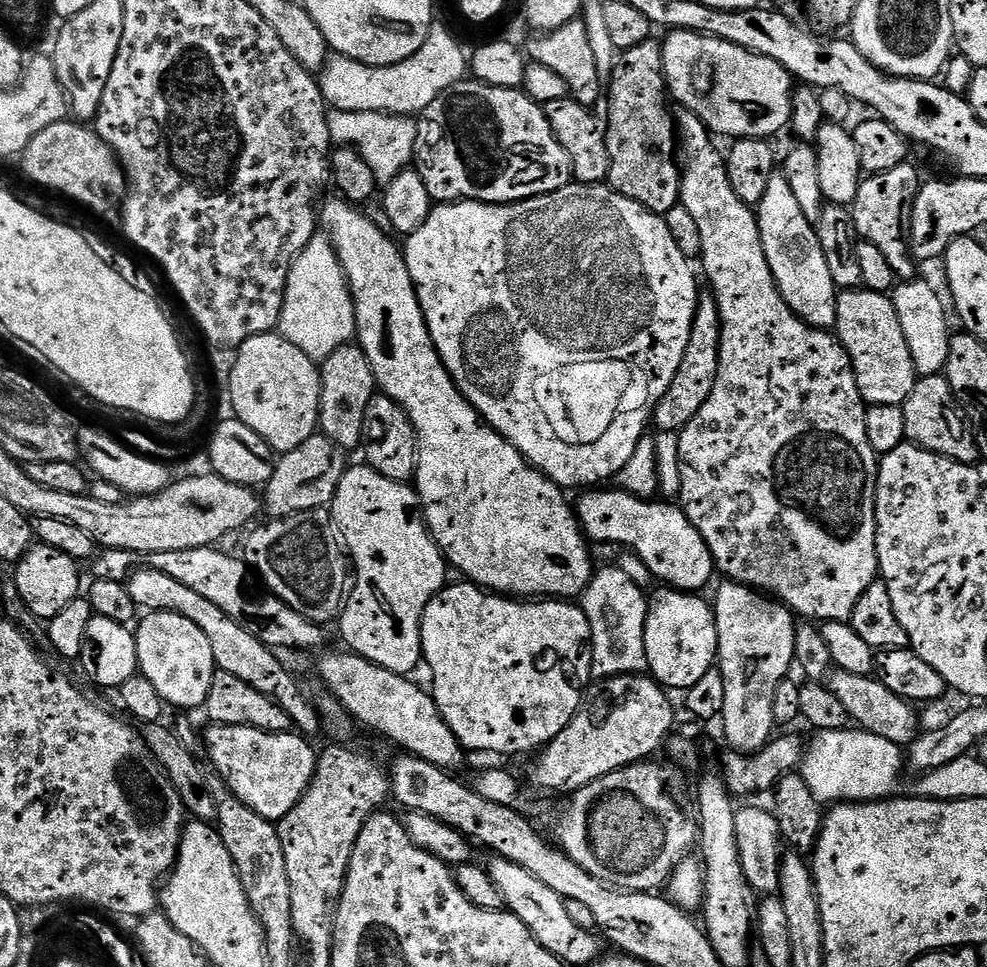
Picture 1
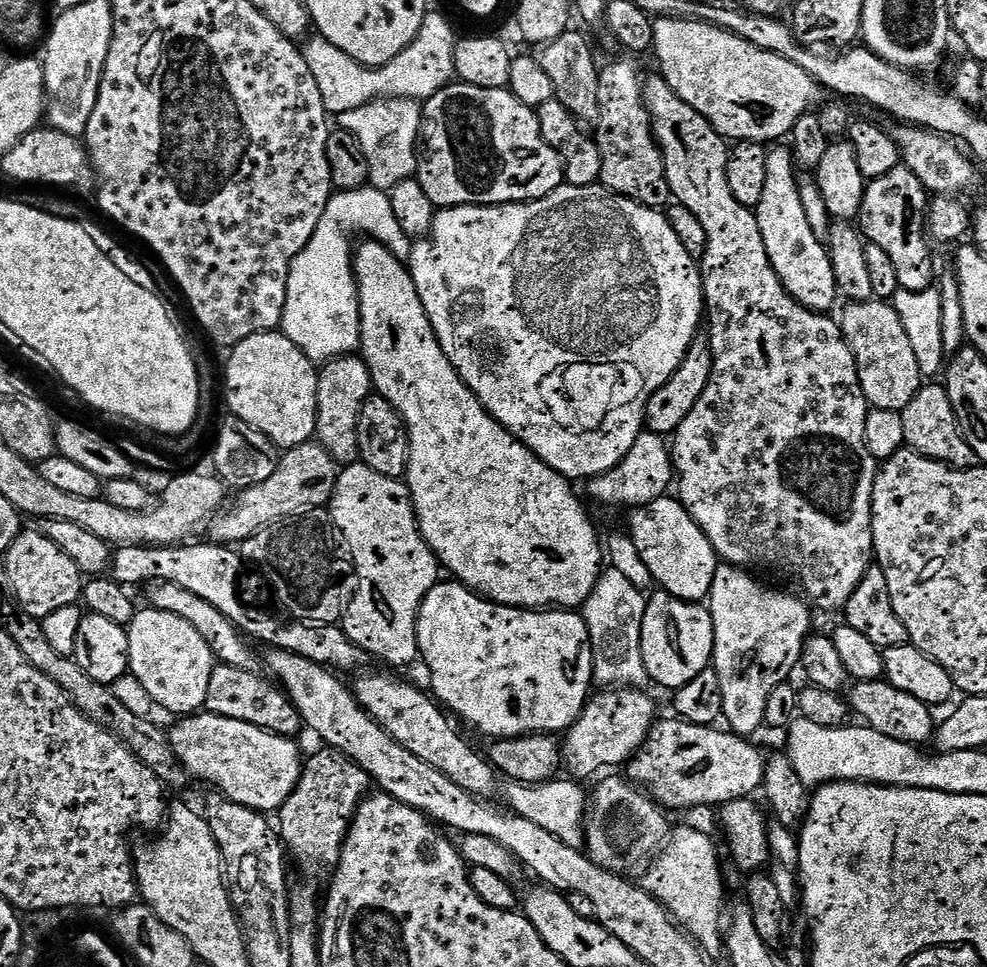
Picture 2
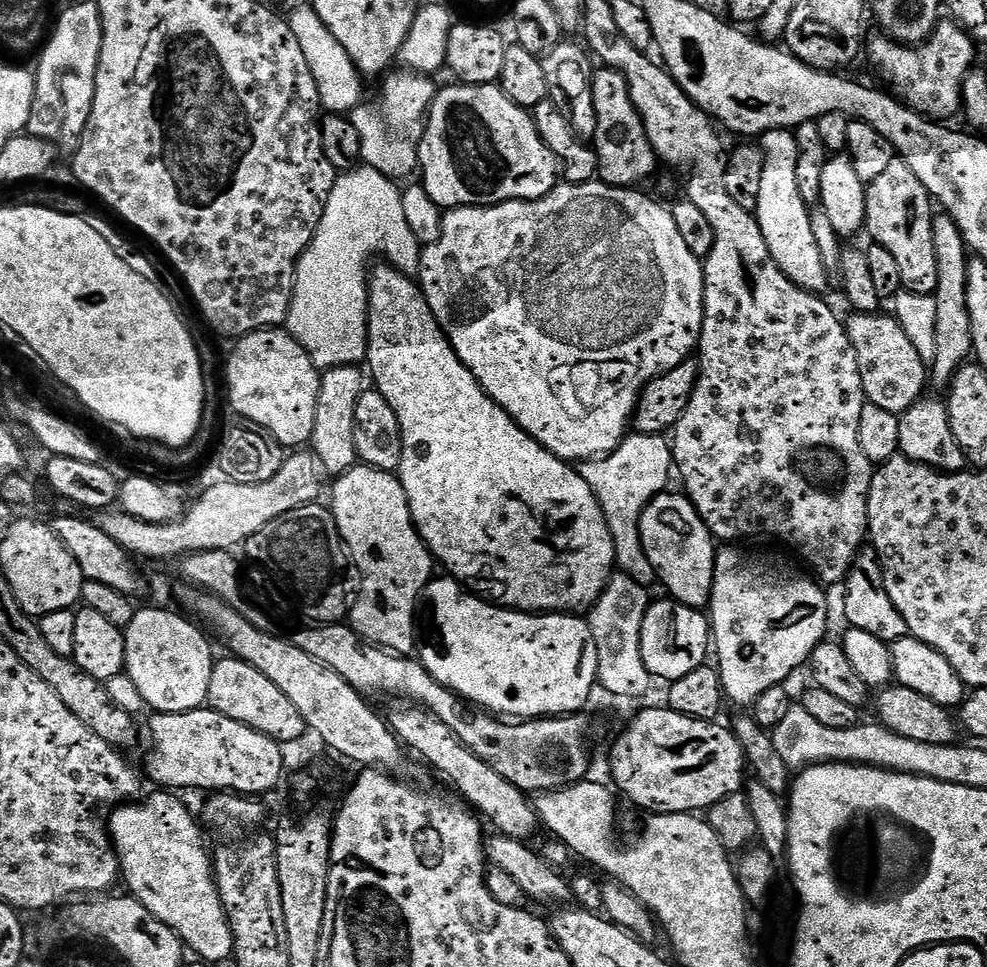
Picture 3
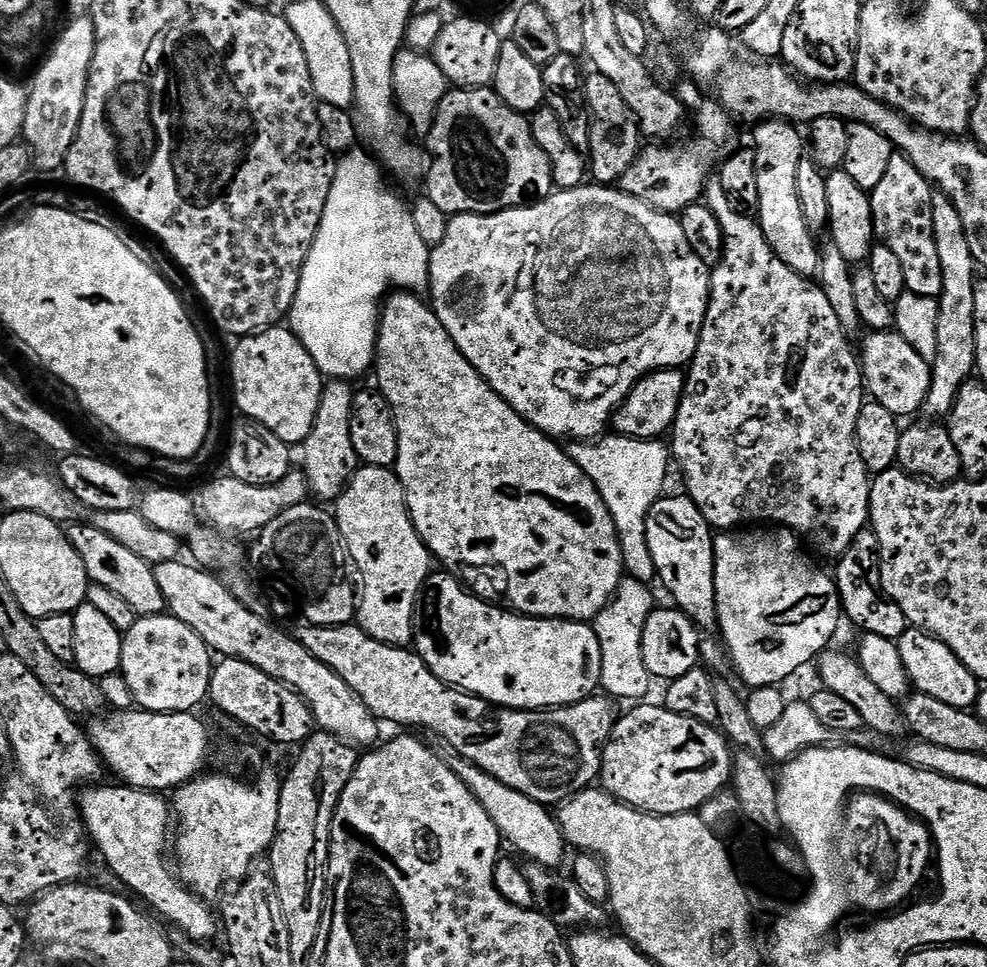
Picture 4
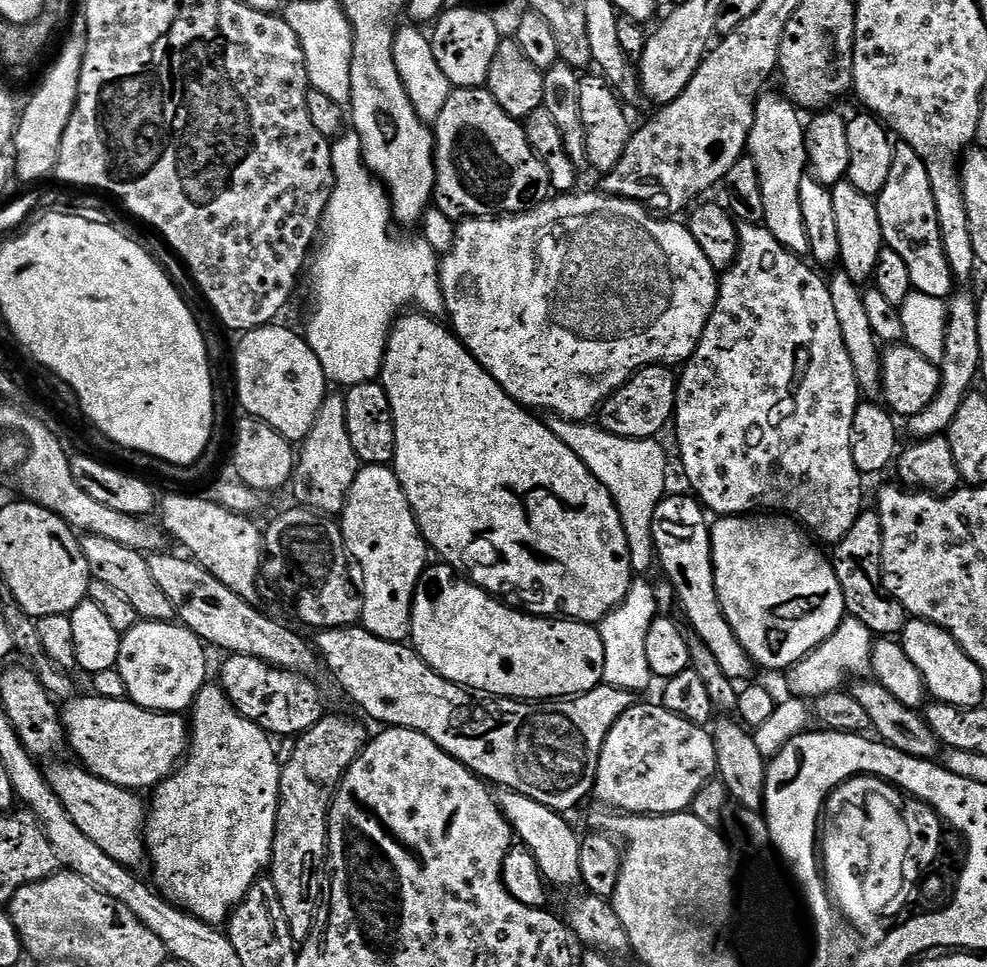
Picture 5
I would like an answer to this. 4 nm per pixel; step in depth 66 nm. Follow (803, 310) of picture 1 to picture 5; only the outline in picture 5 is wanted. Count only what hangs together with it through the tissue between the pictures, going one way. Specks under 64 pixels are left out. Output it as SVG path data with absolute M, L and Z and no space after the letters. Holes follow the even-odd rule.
M761 95L759 99L755 101L754 107L754 122L752 123L752 129L750 130L750 138L748 139L747 155L752 157L754 166L758 170L758 182L762 186L762 210L764 211L764 223L763 227L770 230L770 234L774 234L774 238L778 238L778 242L782 242L782 246L787 248L789 252L795 252L797 254L804 254L808 252L808 243L806 242L806 226L802 222L802 202L798 202L798 190L804 179L806 179L806 165L808 163L808 155L806 154L806 146L804 145L804 130L806 127L805 121L800 121L801 113L798 111L795 104L791 100L780 96L766 96Z

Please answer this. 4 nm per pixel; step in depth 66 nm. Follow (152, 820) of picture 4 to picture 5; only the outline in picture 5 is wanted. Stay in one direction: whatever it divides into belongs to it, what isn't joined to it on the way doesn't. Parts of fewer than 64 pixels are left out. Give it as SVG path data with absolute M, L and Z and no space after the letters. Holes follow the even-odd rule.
M79 763L47 765L50 790L58 794L58 802L70 814L74 826L100 849L106 850L114 862L133 870L146 860L146 804L131 788L114 786L89 772Z

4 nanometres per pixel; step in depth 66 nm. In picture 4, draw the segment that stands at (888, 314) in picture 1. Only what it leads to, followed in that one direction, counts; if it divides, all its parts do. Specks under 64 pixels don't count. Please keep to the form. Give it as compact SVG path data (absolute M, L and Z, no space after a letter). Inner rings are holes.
M872 330L867 333L864 345L859 345L858 359L864 373L864 387L875 403L886 406L897 418L912 416L923 409L930 390L932 365L922 358L895 330Z

